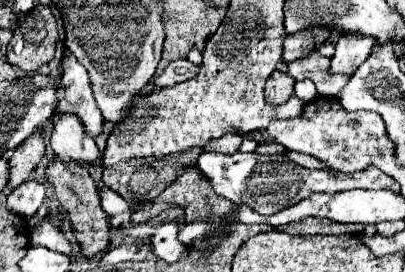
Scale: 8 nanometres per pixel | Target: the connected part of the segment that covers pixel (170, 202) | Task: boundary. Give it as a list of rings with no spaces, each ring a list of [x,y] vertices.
[[[192,166],[186,168],[186,172],[154,200],[154,206],[149,210],[133,212],[131,221],[149,221],[168,210],[170,206],[180,206],[186,214],[186,220],[202,220],[206,216],[228,216],[230,212],[234,212],[234,204],[230,200],[218,198],[210,182],[202,178],[200,172]]]

